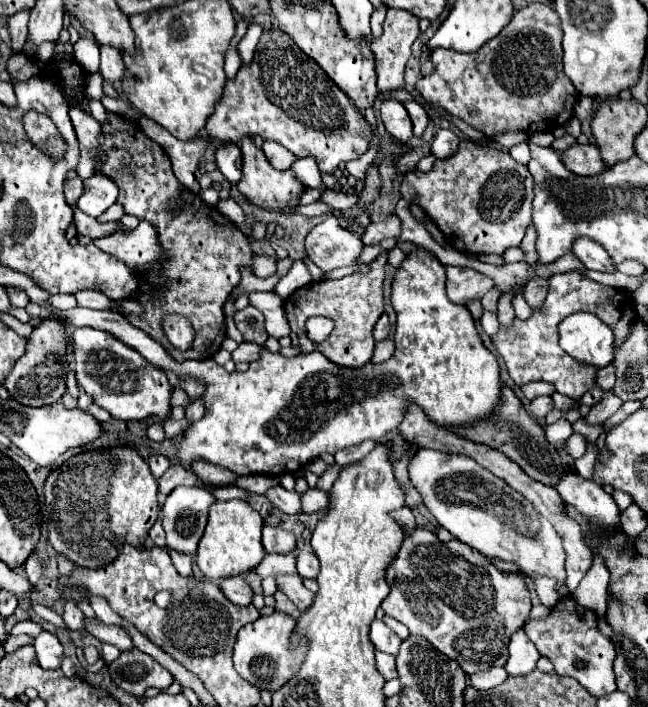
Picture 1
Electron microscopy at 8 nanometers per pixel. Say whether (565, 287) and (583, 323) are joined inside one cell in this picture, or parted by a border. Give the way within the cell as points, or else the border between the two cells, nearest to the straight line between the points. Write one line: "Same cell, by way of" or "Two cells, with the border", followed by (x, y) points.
Two cells, with the border (597, 369), (587, 364), (577, 363), (562, 350), (562, 347), (559, 345), (560, 322), (576, 312), (595, 314), (613, 330), (615, 344)

